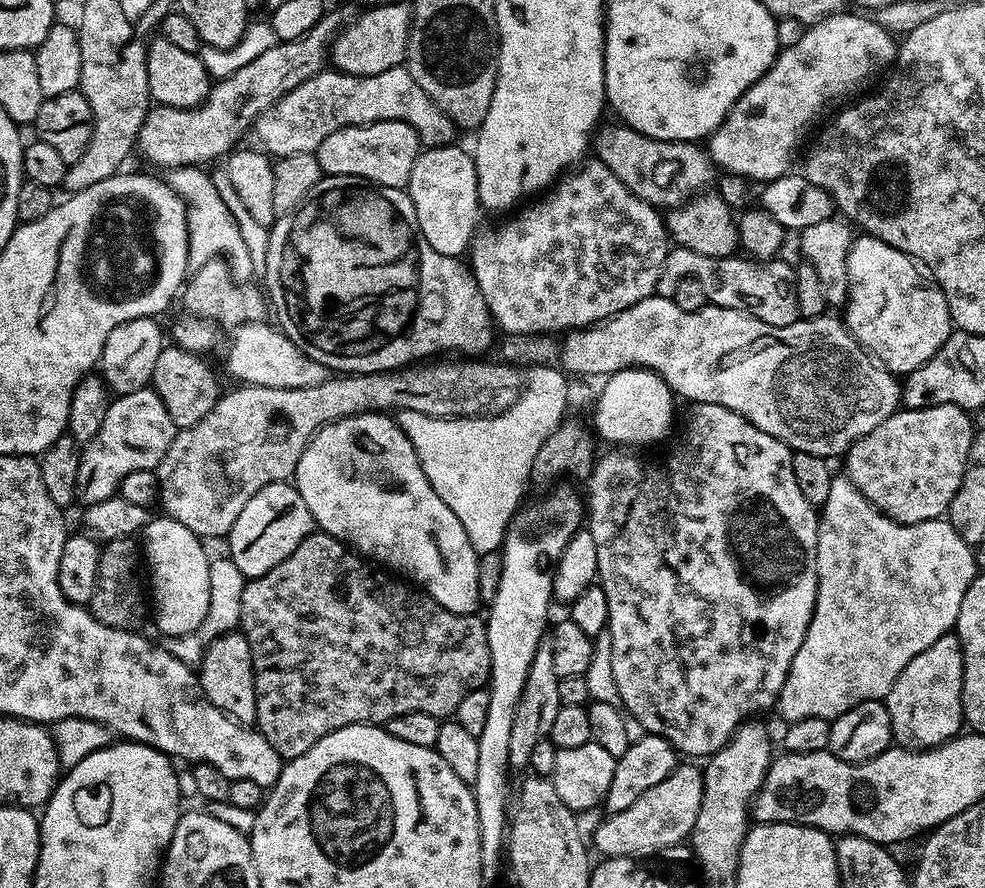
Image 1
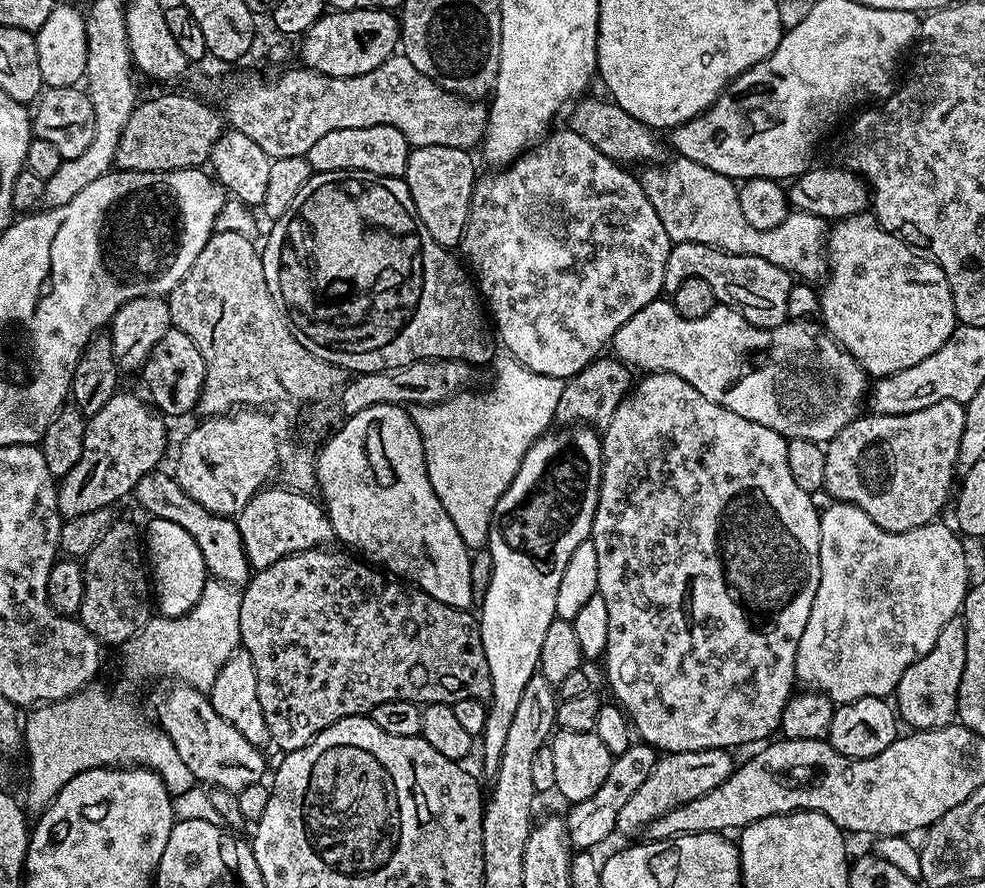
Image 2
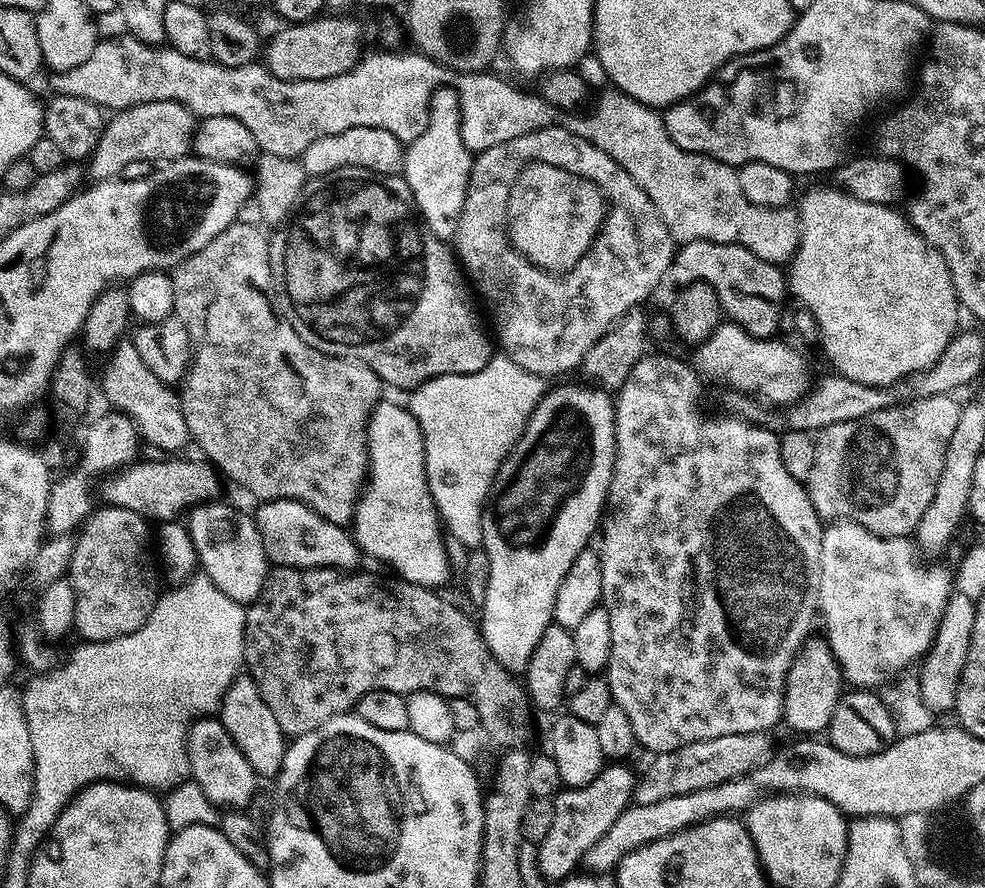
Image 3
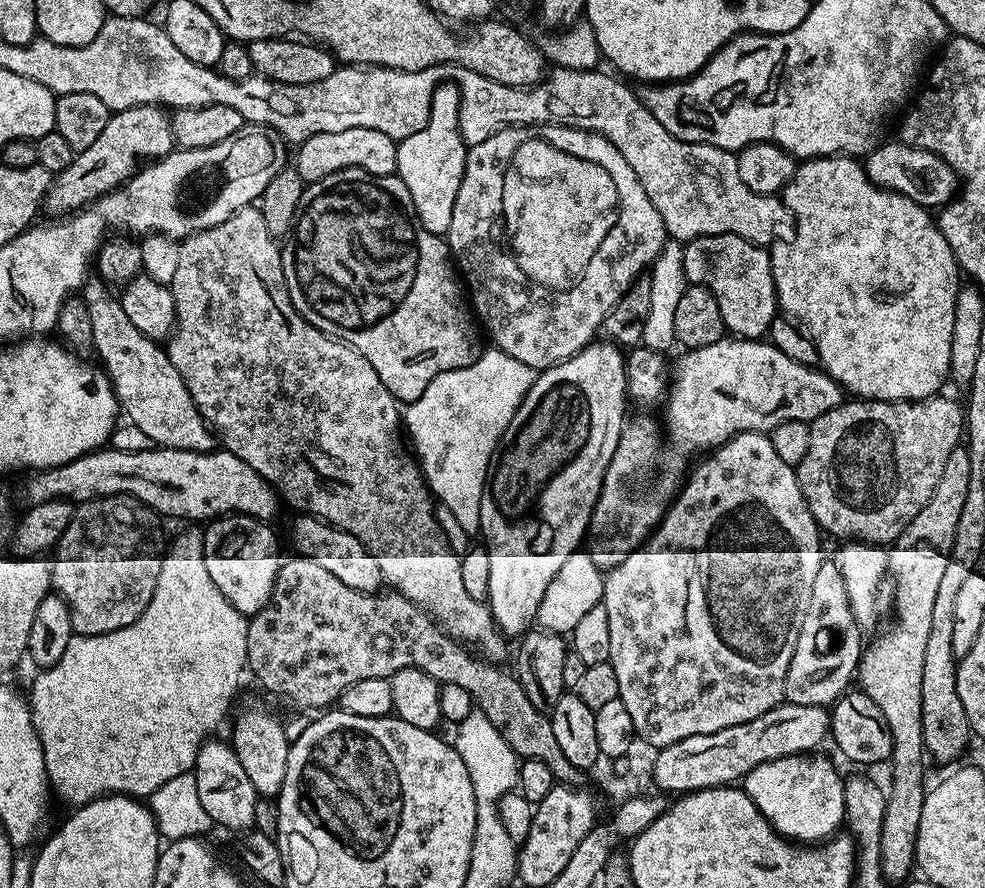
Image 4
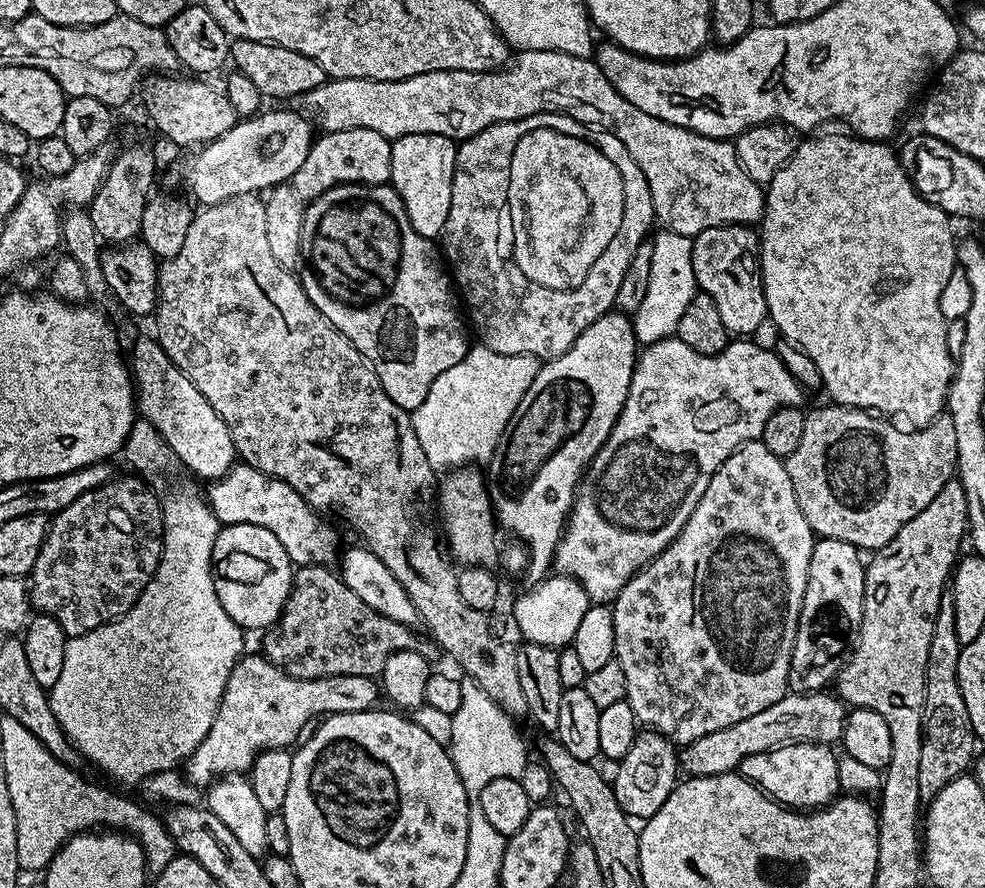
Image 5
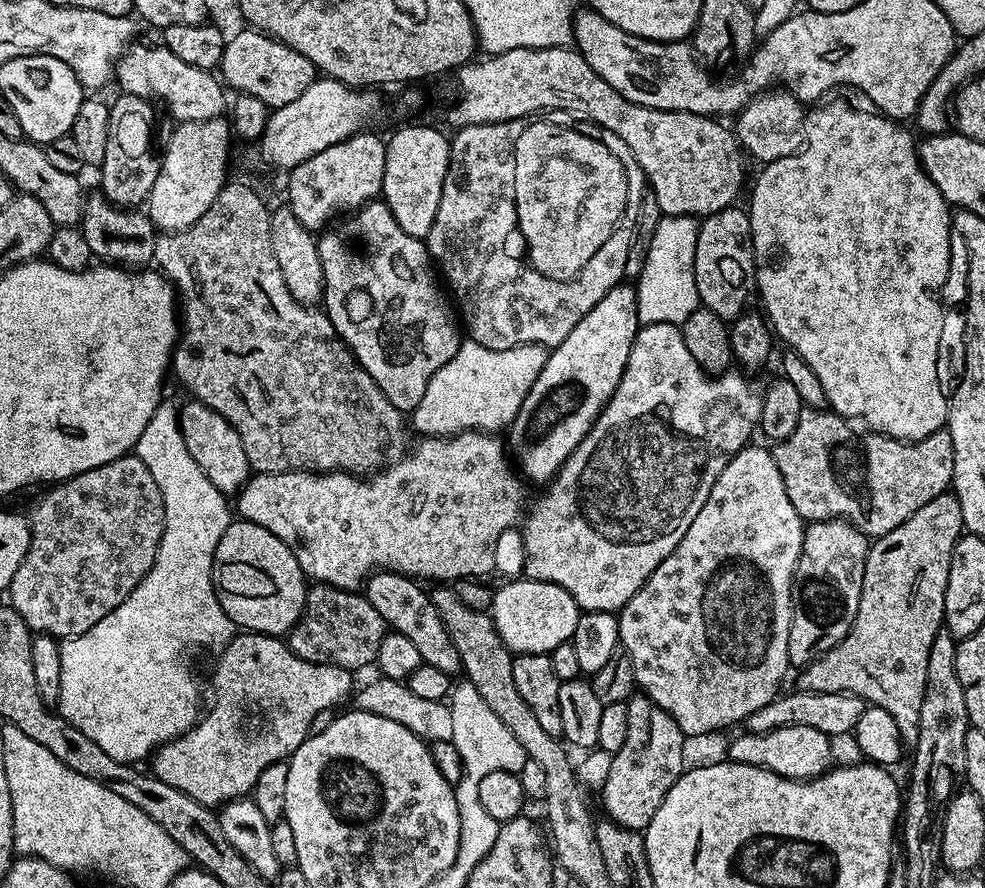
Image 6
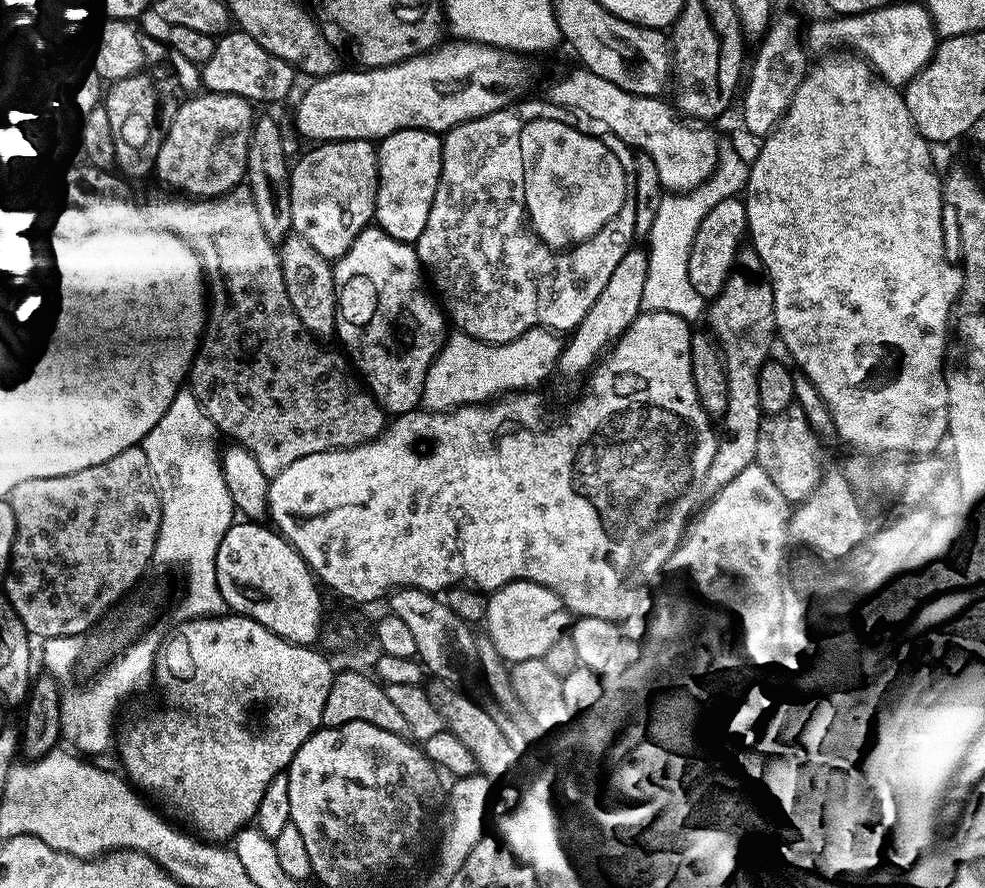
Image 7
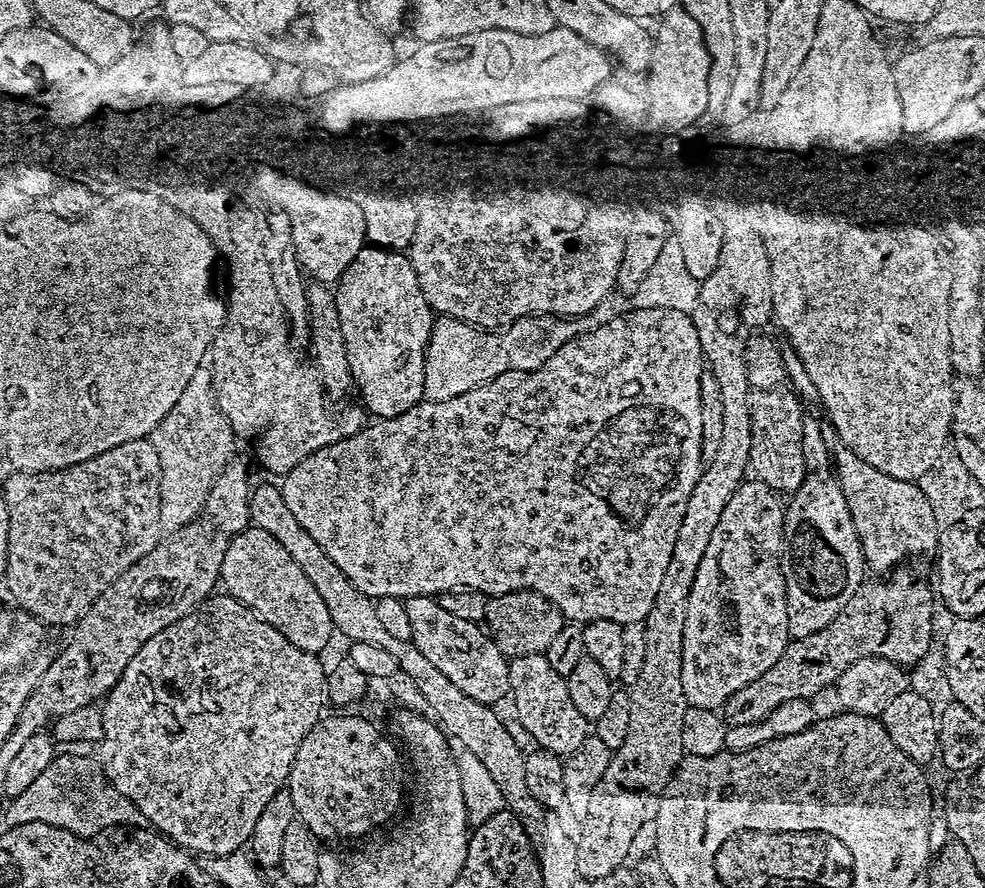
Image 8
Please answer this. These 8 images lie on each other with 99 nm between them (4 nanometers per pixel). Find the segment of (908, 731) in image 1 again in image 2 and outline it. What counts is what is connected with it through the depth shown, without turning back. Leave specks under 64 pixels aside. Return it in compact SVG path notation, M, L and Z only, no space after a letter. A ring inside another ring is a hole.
M958 614L942 626L942 634L934 642L930 654L918 658L902 674L894 693L894 707L899 719L904 720L912 730L923 730L925 728L945 728L947 724L953 723L957 719L956 703L958 702L958 686L962 682L962 670L966 666L966 626L963 615Z

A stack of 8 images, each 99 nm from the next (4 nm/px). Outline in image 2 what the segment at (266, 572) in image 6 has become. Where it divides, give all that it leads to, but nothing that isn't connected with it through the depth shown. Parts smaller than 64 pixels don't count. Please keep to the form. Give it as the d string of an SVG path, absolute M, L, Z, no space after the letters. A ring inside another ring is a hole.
M171 471L147 472L142 478L138 478L134 500L149 512L149 517L178 522L178 526L182 526L182 530L186 530L186 534L190 534L190 538L198 542L198 550L202 550L204 567L207 568L209 577L223 580L233 586L247 584L250 565L235 519L214 514L206 510L206 506L198 506L198 502L194 502L194 498L190 498L190 494L186 494L186 490L178 486Z

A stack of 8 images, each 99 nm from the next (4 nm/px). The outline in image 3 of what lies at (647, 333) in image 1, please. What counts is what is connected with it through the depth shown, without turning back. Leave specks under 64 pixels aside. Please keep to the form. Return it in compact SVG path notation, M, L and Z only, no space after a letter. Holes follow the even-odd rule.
M721 322L710 338L695 345L694 352L694 367L701 377L708 379L709 376L734 388L732 390L738 394L755 394L768 404L794 405L808 395L814 383L814 375L804 357L807 355L799 347L780 338L751 336L746 329L731 322Z

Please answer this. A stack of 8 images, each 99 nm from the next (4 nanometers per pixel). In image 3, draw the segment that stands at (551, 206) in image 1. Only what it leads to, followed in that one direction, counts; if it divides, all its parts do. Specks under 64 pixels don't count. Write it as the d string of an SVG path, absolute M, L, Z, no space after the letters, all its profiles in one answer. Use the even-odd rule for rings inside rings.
M560 126L543 128L540 132L527 132L518 138L510 138L510 142L502 142L498 146L490 146L490 150L475 153L468 179L466 202L462 202L462 218L458 218L454 252L483 311L486 316L488 311L488 316L492 319L491 331L498 341L499 351L518 362L522 370L535 376L551 378L560 376L563 372L576 372L586 358L587 351L610 329L616 327L629 310L639 308L645 303L643 300L671 273L672 258L676 254L677 245L666 222L662 222L658 210L654 210L654 202L646 198L646 190L642 190L642 186L638 186L638 182L634 182L634 178L630 178L630 174L622 170L622 166L618 166L618 162L614 162L610 154L596 152L594 179L603 190L606 201L604 224L600 233L594 238L590 250L586 250L586 254L569 272L543 272L538 266L534 266L508 239L508 199L518 174L525 164L539 157L536 155L543 148L560 148L559 159L574 174L587 177L593 175L591 162L584 160L584 141Z

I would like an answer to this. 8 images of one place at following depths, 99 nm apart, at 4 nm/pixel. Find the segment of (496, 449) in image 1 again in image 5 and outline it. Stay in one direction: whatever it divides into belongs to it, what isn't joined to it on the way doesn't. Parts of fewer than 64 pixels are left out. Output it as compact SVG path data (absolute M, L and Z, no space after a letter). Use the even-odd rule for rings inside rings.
M483 346L469 347L466 358L458 366L450 366L446 374L438 374L430 386L430 394L411 413L414 434L422 445L422 454L433 470L463 468L473 462L487 462L502 438L522 394L530 390L530 382L540 372L541 361L534 356L507 356Z

